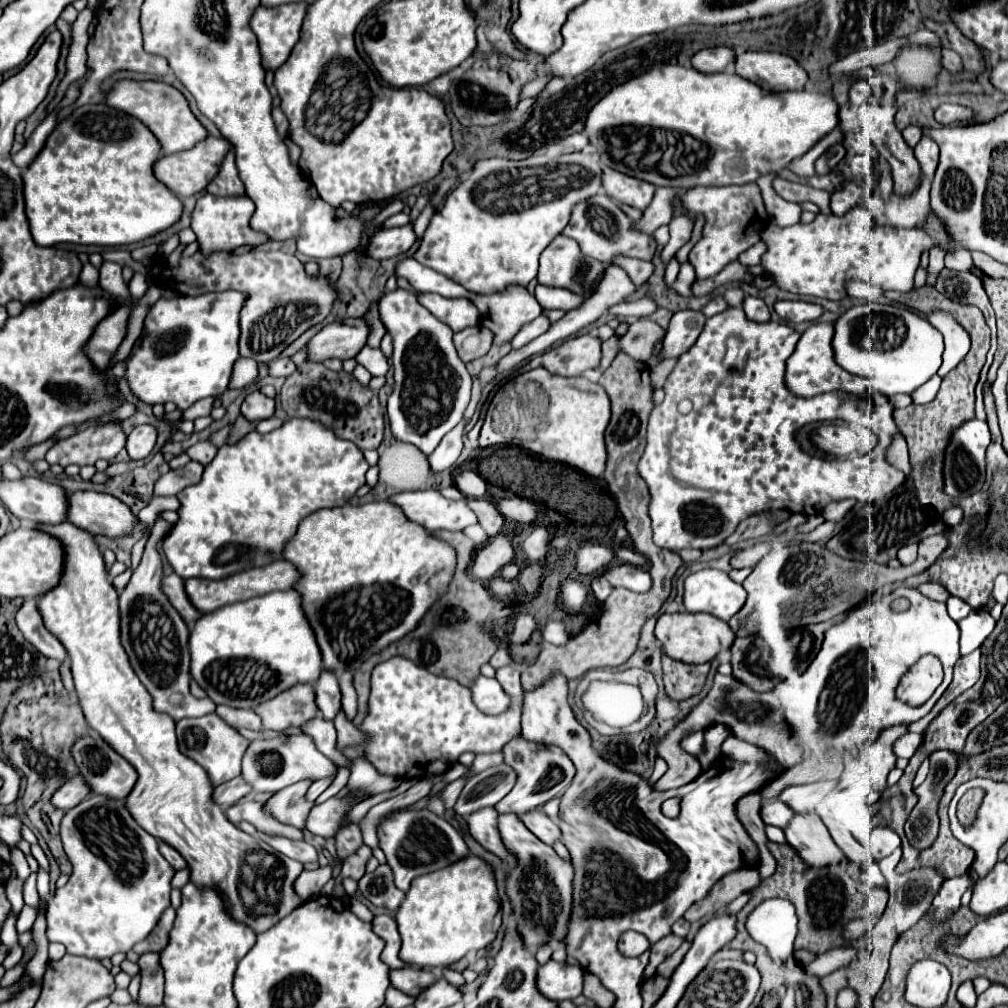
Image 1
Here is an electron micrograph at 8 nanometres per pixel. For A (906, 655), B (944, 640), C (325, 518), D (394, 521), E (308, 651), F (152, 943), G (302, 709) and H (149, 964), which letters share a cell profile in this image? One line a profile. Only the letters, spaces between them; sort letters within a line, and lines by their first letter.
A B
C D
E
F
G
H

